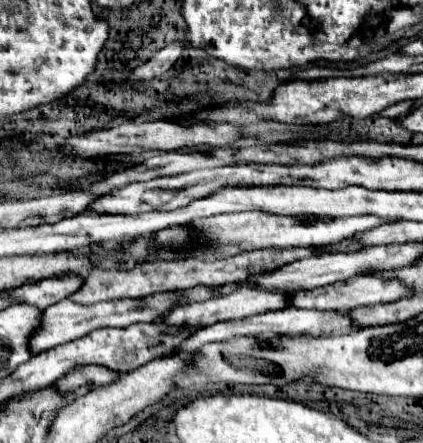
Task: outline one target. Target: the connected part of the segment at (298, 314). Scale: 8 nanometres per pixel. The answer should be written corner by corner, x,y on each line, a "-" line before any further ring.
289,306
285,310
277,310
277,312
265,312
265,314
257,314
253,318
243,318
243,320
229,320
229,322
219,322
213,326
205,326
201,328
189,342
185,342
185,350
197,350
203,344
209,342
223,342
229,338
241,338
241,336
263,336
263,338
273,338
273,336
329,336
329,334
341,334
341,332
349,332
353,328
353,320
347,314
335,312
335,310
303,310
303,308
295,308

